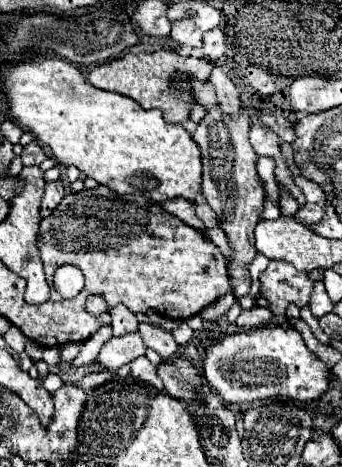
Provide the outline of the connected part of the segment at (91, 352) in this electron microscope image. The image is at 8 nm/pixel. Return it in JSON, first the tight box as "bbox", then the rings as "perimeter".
{"bbox":[72,325,112,367],"perimeter":[[[104,325],[102,329],[98,329],[98,333],[94,333],[90,339],[86,339],[86,343],[82,343],[82,351],[78,353],[78,357],[72,361],[72,367],[80,367],[80,365],[90,365],[94,363],[94,359],[98,357],[98,351],[102,349],[102,345],[112,337],[112,327]]]}

